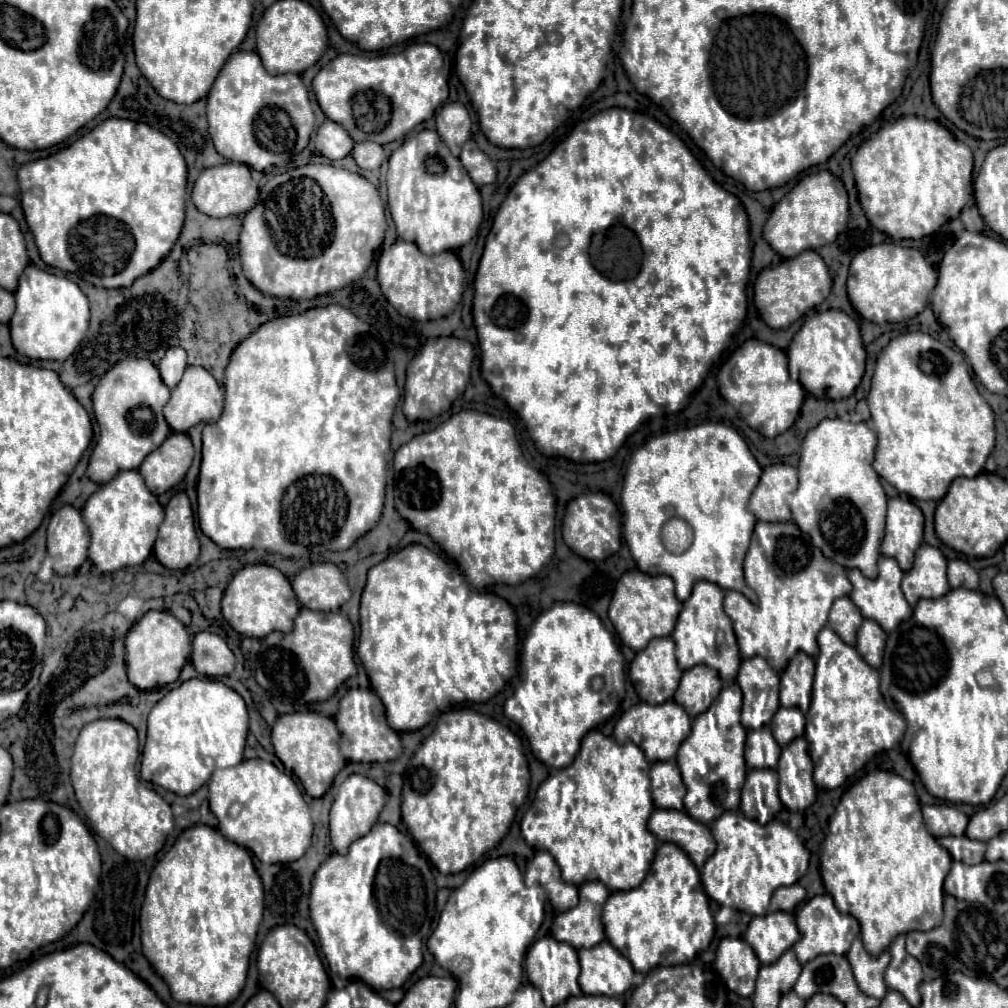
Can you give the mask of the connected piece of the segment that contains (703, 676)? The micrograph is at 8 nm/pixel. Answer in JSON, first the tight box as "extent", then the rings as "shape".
{"extent":[674,665,722,719],"shape":[[[696,665],[684,671],[674,701],[680,703],[680,707],[684,707],[684,711],[688,711],[688,715],[692,715],[694,719],[696,715],[708,711],[712,701],[718,697],[720,689],[722,681],[718,673],[704,665]]]}

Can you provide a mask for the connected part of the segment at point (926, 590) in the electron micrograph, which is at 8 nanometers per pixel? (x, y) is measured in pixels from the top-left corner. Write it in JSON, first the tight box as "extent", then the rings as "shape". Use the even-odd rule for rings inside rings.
{"extent":[902,545,950,607],"shape":[[[922,545],[916,551],[914,567],[904,573],[902,579],[902,593],[906,601],[914,607],[920,599],[940,599],[950,591],[946,579],[946,557],[942,551]]]}

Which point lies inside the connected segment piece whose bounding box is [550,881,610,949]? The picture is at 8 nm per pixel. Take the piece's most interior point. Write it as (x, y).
(581, 927)

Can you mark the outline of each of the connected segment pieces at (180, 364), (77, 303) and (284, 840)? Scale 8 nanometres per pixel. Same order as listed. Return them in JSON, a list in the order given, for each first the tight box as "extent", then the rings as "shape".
[{"extent":[158,347,188,389],"shape":[[[170,347],[166,351],[166,355],[162,357],[162,361],[158,363],[160,377],[162,377],[162,381],[166,383],[168,389],[174,389],[180,383],[182,373],[184,373],[186,367],[188,367],[186,351],[182,347]]]},{"extent":[10,265,90,361],"shape":[[[28,265],[24,269],[24,275],[20,277],[14,297],[16,311],[10,319],[10,335],[14,349],[30,359],[66,361],[76,351],[80,339],[84,339],[88,331],[90,305],[80,287],[66,277],[58,277],[34,265]]]},{"extent":[210,759,312,863],"shape":[[[244,759],[240,765],[220,769],[210,779],[210,811],[218,819],[218,831],[248,847],[262,863],[292,863],[304,855],[312,837],[310,809],[296,785],[276,765],[262,759]]]}]

